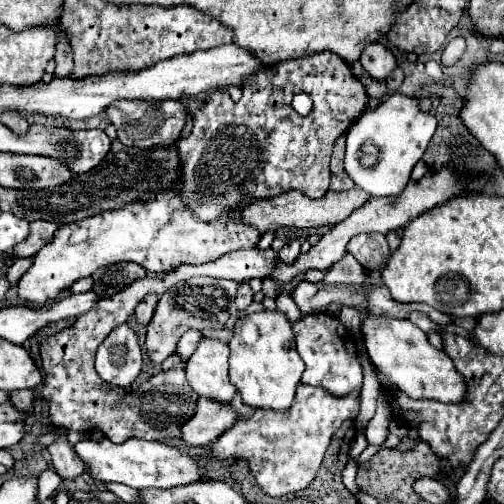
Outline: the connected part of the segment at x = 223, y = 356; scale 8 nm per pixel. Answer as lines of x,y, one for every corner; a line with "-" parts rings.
203,339
187,361
187,381
191,389
207,399
231,403
237,389
229,383
229,347
219,339

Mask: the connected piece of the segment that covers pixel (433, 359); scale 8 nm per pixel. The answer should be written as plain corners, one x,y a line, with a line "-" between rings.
363,315
361,329
365,335
365,349
369,359
401,393
409,395
411,399
429,399
453,405
465,401
467,383
463,381
463,375
459,375
445,351
439,351
429,343
427,333
417,325
409,323
407,319

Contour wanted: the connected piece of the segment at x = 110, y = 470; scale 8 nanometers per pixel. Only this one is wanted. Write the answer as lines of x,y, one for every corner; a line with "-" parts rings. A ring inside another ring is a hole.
101,437
99,441
93,439
79,441
75,445
75,453
83,459
89,475
101,483
123,483
133,489
149,489
149,487
169,489
175,485
187,485
199,481
203,477
203,471
199,469
197,461
193,461
187,453
181,453
175,447
169,447
159,441
145,441
131,437
123,443
113,443
109,437

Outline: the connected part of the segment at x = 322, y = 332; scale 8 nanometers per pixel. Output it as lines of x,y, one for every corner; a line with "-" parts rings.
309,313
309,315
303,315
303,319
291,323
291,329
295,333
297,351
301,359
305,361
305,373
301,379
303,383
317,385
335,397
347,397
351,393
357,393
357,395
361,393
363,367
357,359
355,347
351,347
355,345
351,333
343,327
343,323
337,317
329,313

